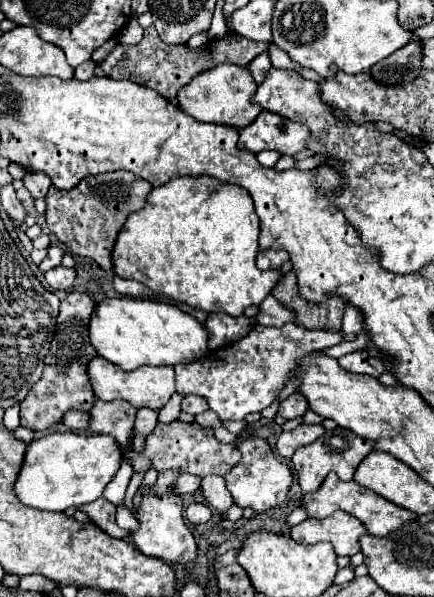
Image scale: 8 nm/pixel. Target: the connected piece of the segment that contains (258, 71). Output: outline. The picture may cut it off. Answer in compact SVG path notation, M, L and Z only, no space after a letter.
M268 52L256 56L256 58L252 60L252 64L248 64L248 70L250 70L250 74L254 76L256 84L260 84L260 82L264 80L264 76L266 76L266 72L268 72L270 68L272 68L272 64L270 64L270 56L268 56Z

